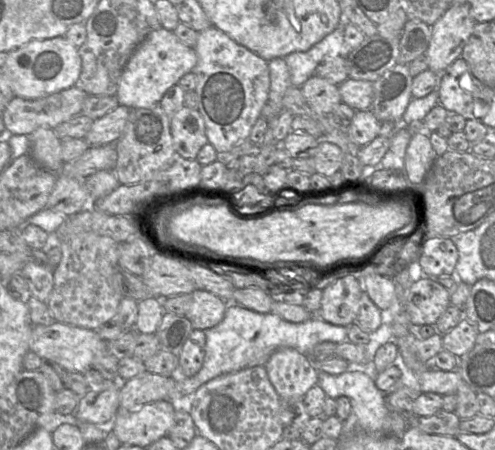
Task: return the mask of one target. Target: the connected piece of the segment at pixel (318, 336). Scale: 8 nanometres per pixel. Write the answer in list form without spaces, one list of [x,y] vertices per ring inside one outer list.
[[[229,303],[223,320],[207,330],[205,356],[201,369],[191,377],[175,377],[177,390],[182,395],[193,395],[208,381],[228,373],[255,366],[264,366],[280,348],[292,348],[311,357],[311,349],[322,342],[341,343],[347,340],[348,327],[328,323],[318,316],[301,323],[292,323],[272,313],[258,313],[235,303]]]

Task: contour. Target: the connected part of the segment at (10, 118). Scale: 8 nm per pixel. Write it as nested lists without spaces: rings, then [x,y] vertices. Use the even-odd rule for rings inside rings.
[[[73,86],[39,99],[14,97],[2,114],[6,134],[29,136],[39,127],[54,129],[80,115],[87,96],[85,91]]]

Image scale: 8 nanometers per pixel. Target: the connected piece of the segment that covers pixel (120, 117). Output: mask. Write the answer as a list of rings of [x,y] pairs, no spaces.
[[[119,104],[114,110],[94,120],[85,140],[90,146],[115,144],[124,131],[131,110]]]

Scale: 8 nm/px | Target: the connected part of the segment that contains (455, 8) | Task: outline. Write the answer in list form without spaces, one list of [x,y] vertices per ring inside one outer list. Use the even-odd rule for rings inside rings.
[[[452,4],[431,26],[432,36],[425,52],[429,69],[441,74],[461,57],[476,22],[466,4]]]

